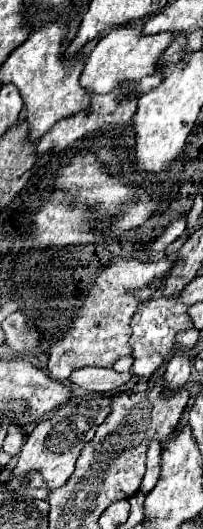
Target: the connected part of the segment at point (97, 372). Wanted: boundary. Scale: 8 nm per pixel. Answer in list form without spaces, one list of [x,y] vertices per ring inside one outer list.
[[[85,367],[73,371],[71,381],[87,391],[97,391],[97,393],[109,393],[119,389],[121,385],[129,383],[133,377],[131,371],[127,373],[117,373],[115,369],[97,369],[97,367]]]

